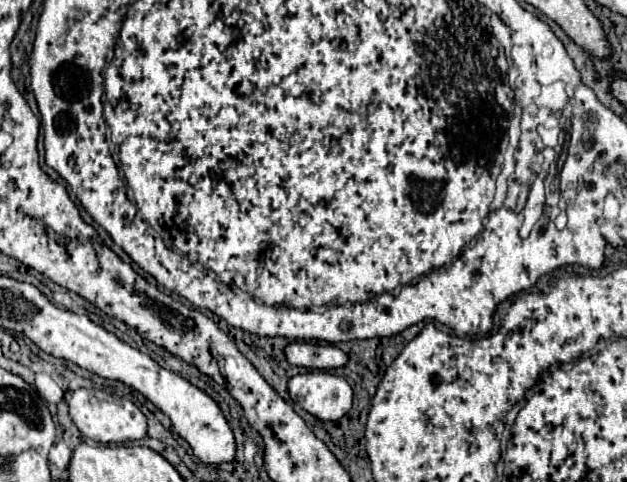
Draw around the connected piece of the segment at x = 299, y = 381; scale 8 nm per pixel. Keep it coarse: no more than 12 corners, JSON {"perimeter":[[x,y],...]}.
{"perimeter":[[297,373],[287,389],[321,421],[351,409],[353,389],[333,373]]}

